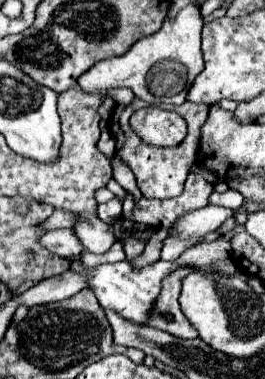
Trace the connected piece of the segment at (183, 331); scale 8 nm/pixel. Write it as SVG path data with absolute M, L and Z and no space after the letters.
M181 267L161 281L161 293L155 299L155 305L147 317L147 325L161 329L161 331L167 331L167 333L181 337L181 339L195 339L197 337L195 327L189 323L189 319L183 315L183 311L179 311L181 281L193 271L197 271L197 269Z

